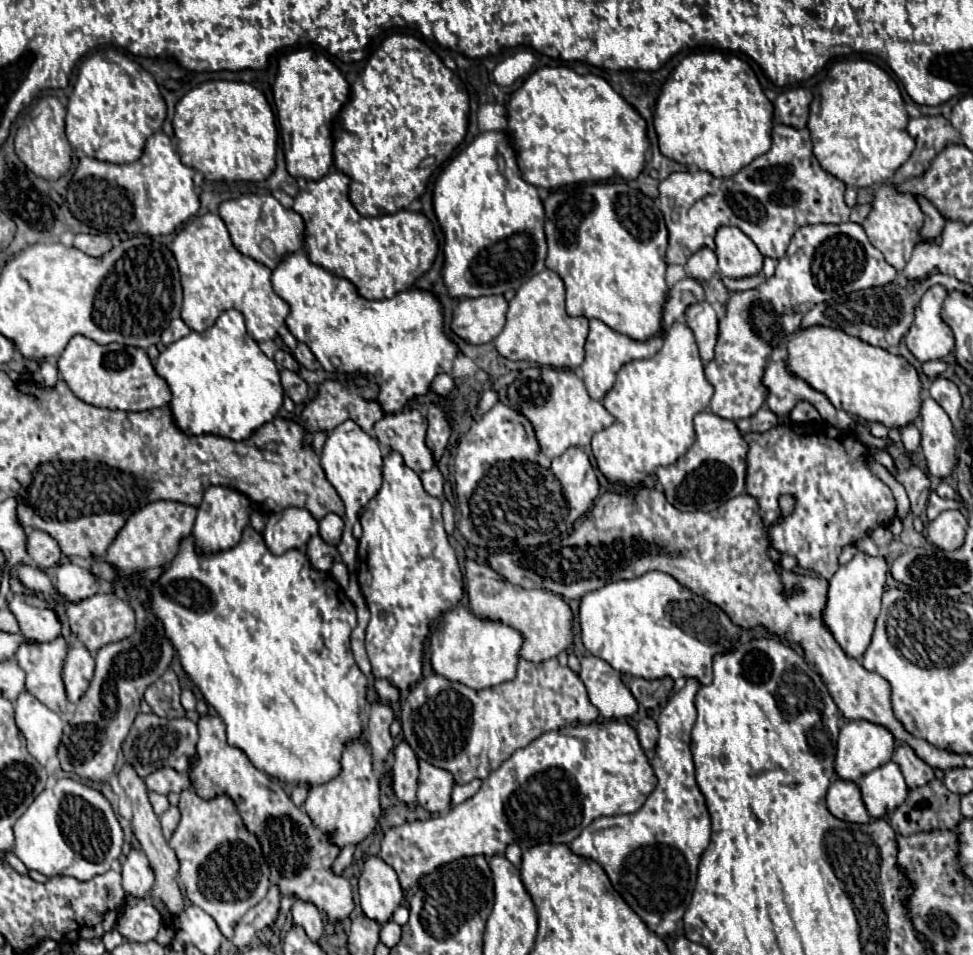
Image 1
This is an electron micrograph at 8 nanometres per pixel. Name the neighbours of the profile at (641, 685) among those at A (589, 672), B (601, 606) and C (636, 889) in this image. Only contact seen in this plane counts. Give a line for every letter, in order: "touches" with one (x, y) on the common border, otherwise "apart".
A: touches (633, 696)
B: touches (652, 679)
C: touches (667, 701)

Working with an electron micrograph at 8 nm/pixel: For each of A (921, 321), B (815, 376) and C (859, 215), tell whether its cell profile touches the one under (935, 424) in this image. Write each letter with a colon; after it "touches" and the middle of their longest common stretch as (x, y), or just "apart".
A: apart
B: touches (919, 408)
C: apart

